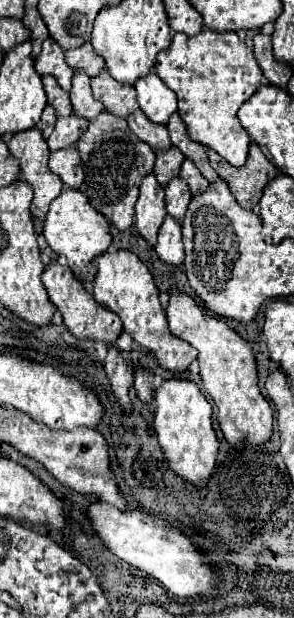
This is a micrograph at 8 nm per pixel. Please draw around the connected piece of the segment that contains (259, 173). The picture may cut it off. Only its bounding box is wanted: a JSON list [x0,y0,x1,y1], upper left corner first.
[209,143,277,209]

